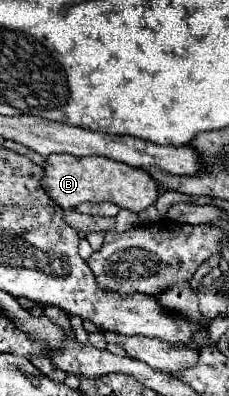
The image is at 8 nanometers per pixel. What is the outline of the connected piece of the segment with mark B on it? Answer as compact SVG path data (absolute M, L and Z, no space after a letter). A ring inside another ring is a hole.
M48 155L44 163L44 177L42 187L46 189L48 197L66 209L74 209L76 205L90 201L90 203L102 203L112 201L118 207L130 209L134 213L140 213L148 205L156 203L158 191L156 181L148 175L148 171L140 171L136 167L130 167L126 163L118 163L106 157L74 157L74 155Z

